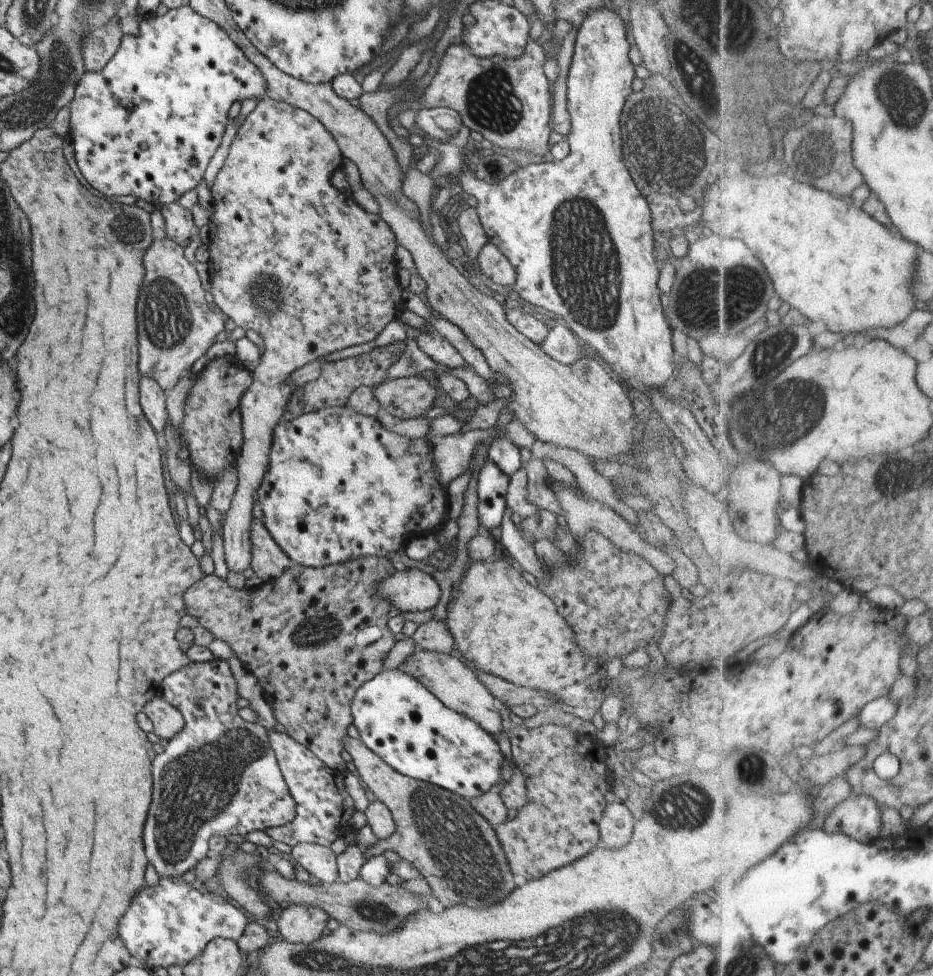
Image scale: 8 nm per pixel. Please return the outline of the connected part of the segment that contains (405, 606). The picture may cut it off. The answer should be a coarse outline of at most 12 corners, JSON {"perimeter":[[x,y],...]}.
{"perimeter":[[399,566],[378,584],[402,613],[432,610],[439,578]]}

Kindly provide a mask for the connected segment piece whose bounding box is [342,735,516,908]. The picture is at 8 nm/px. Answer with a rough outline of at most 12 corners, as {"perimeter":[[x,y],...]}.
{"perimeter":[[360,738],[351,770],[395,822],[396,852],[444,903],[516,888],[467,799],[396,772]]}

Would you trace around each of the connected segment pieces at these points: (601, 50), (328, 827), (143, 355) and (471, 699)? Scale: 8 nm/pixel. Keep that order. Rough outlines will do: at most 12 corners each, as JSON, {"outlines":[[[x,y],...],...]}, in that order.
{"outlines":[[[604,5],[576,32],[570,154],[478,199],[513,289],[629,389],[676,376],[649,205],[622,154],[635,65]],[[268,731],[296,814],[276,842],[330,846],[354,801],[346,773]],[[184,248],[143,254],[138,370],[169,393],[225,319]],[[416,649],[398,668],[446,708],[502,734],[501,705],[450,654]]]}

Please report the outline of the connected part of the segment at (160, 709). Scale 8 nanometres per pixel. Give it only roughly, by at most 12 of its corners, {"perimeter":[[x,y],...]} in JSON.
{"perimeter":[[161,695],[144,706],[156,736],[172,740],[184,718]]}

